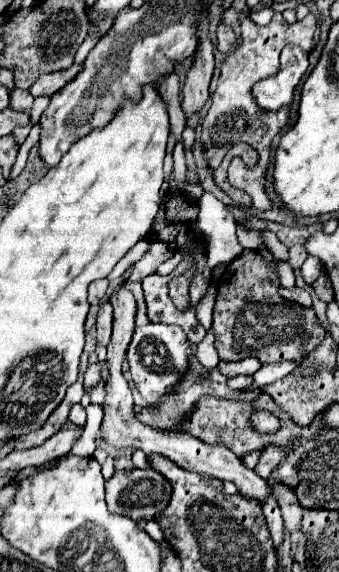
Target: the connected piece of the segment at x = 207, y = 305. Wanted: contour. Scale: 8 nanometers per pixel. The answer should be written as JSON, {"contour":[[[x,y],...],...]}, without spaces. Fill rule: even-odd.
{"contour":[[[210,286],[205,296],[198,303],[196,308],[196,317],[203,327],[208,331],[212,325],[212,314],[215,304],[217,290],[214,286]]]}

